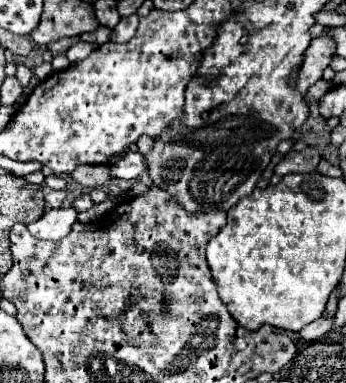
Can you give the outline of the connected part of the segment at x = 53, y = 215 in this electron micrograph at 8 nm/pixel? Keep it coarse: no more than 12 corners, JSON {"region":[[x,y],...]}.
{"region":[[75,208],[47,210],[29,224],[39,240],[61,240],[77,222]]}

